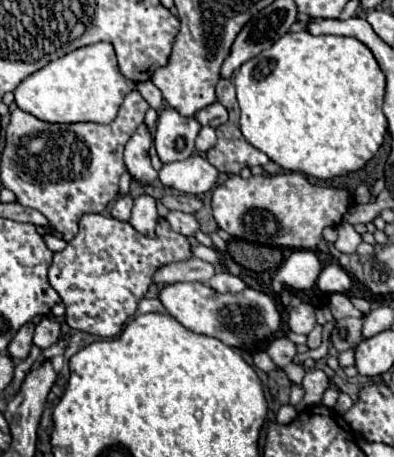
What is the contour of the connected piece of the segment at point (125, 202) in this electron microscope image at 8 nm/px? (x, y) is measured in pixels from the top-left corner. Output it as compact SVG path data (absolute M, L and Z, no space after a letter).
M121 195L121 197L115 199L115 203L111 207L111 217L119 219L119 221L129 221L131 207L133 207L133 197L131 195Z

